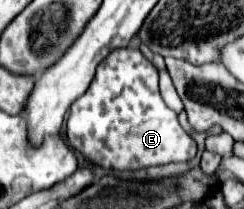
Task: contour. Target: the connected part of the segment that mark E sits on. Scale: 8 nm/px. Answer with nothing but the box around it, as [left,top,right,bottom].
[67,48,197,170]

